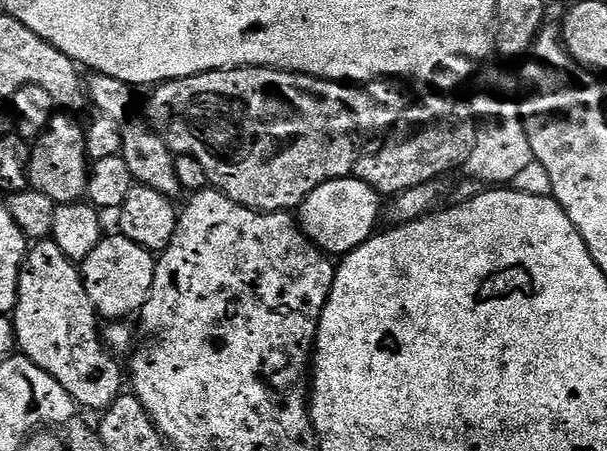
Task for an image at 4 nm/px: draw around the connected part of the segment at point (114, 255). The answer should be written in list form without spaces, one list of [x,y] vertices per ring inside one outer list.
[[[112,234],[112,238],[105,236],[97,248],[89,252],[81,264],[81,273],[85,292],[89,292],[89,300],[100,319],[127,320],[130,314],[138,315],[149,300],[157,258],[152,251],[141,248],[141,244],[133,244],[133,240],[123,234]]]

